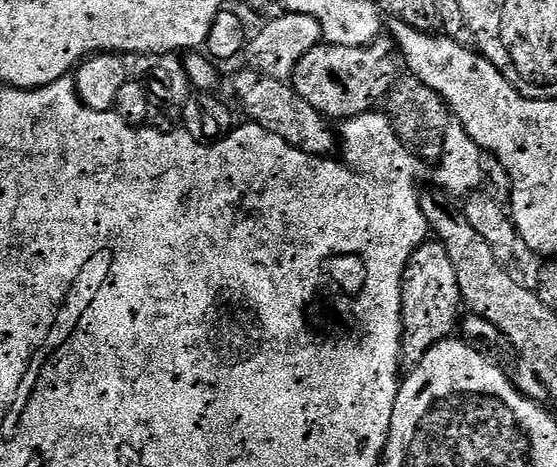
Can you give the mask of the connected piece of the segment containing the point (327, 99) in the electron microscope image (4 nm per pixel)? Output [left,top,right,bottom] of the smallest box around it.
[289,39,397,123]

